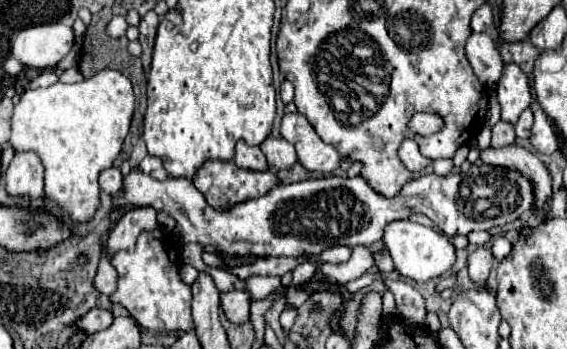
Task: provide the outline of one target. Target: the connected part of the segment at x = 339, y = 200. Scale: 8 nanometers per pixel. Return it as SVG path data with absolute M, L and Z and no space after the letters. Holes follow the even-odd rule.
M472 166L466 174L426 174L412 182L408 182L396 198L382 198L376 194L362 176L356 178L320 178L320 180L304 180L286 186L274 186L268 194L260 198L250 198L238 204L232 204L224 210L214 210L204 194L194 186L190 178L166 178L158 182L148 174L142 174L138 168L132 168L128 176L124 176L124 194L114 198L114 206L152 206L156 212L164 212L176 220L174 236L184 242L198 242L200 246L214 246L216 250L232 256L290 256L298 258L304 254L320 254L332 246L374 246L382 240L384 228L394 220L410 218L416 212L432 218L448 236L468 234L470 230L490 230L494 226L502 226L518 220L522 214L530 212L534 202L534 192L530 182L518 174L516 170L498 168L498 166ZM464 178L472 178L472 186L462 186Z

